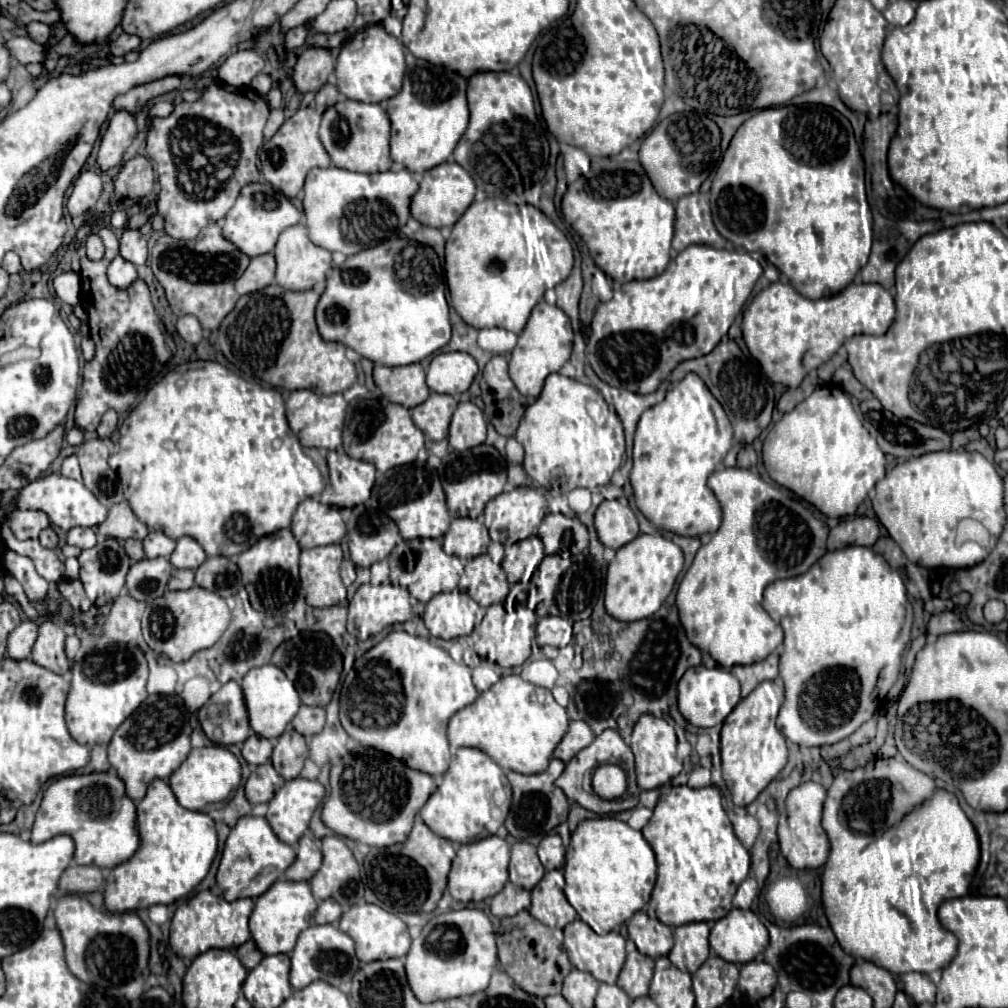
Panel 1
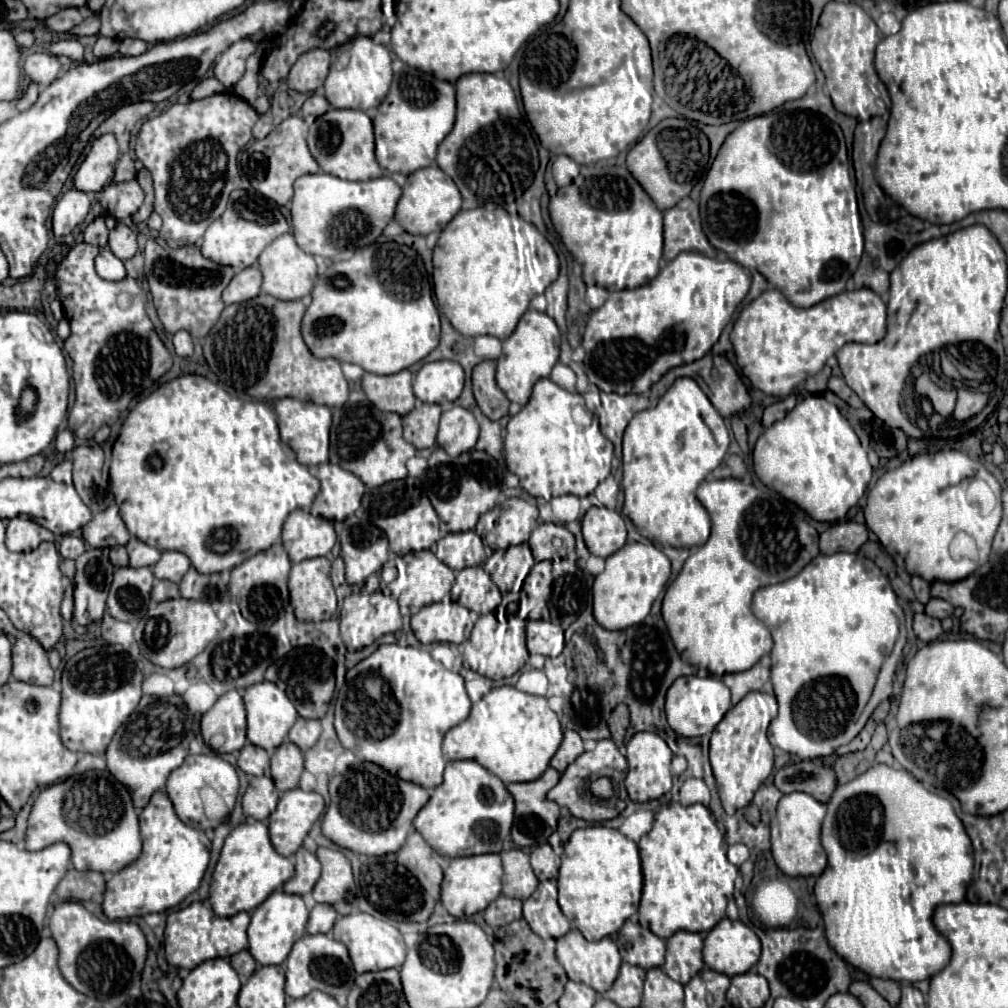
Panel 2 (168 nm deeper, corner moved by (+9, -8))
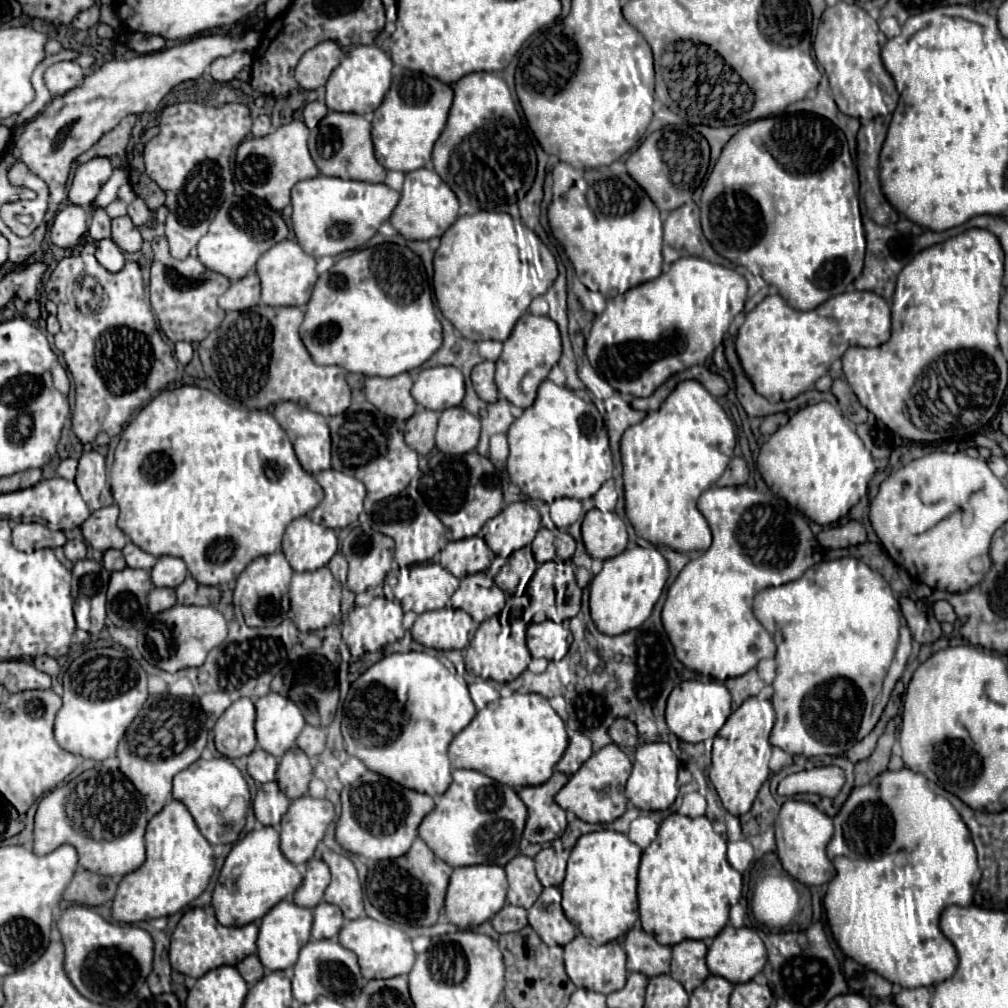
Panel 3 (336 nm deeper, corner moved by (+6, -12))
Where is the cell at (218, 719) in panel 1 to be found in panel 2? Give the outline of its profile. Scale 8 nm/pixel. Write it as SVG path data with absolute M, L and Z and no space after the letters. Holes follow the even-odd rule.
M225 692L219 696L213 708L209 708L201 716L201 736L207 746L211 746L217 754L225 752L237 752L245 744L245 708L243 708L243 698L241 692Z

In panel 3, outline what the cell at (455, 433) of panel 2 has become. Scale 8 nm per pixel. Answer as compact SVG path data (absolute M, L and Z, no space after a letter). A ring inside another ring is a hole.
M462 406L448 408L438 418L436 446L444 454L460 456L472 452L480 438L480 420L478 416L466 412Z

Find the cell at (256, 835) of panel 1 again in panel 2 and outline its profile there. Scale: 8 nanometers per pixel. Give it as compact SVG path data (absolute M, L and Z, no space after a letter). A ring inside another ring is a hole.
M245 822L231 830L225 838L221 856L217 860L209 902L217 916L233 916L237 912L251 912L257 908L271 892L279 890L293 876L293 862L275 852L267 826L263 822Z

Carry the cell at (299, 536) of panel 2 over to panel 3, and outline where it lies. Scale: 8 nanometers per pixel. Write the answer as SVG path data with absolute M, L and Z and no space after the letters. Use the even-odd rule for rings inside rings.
M300 516L284 532L282 550L294 572L314 572L328 564L338 550L338 538L332 528L314 524Z

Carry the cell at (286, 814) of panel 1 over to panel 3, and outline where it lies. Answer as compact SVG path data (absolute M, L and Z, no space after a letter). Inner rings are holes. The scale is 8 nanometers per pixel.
M302 796L292 800L288 812L282 816L280 848L292 864L304 864L314 856L318 842L334 820L334 806L328 800Z

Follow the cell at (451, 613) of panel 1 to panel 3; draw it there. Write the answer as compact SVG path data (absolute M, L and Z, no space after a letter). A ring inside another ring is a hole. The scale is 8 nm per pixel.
M452 606L424 612L412 626L412 638L434 650L462 650L470 644L472 618L464 610Z

